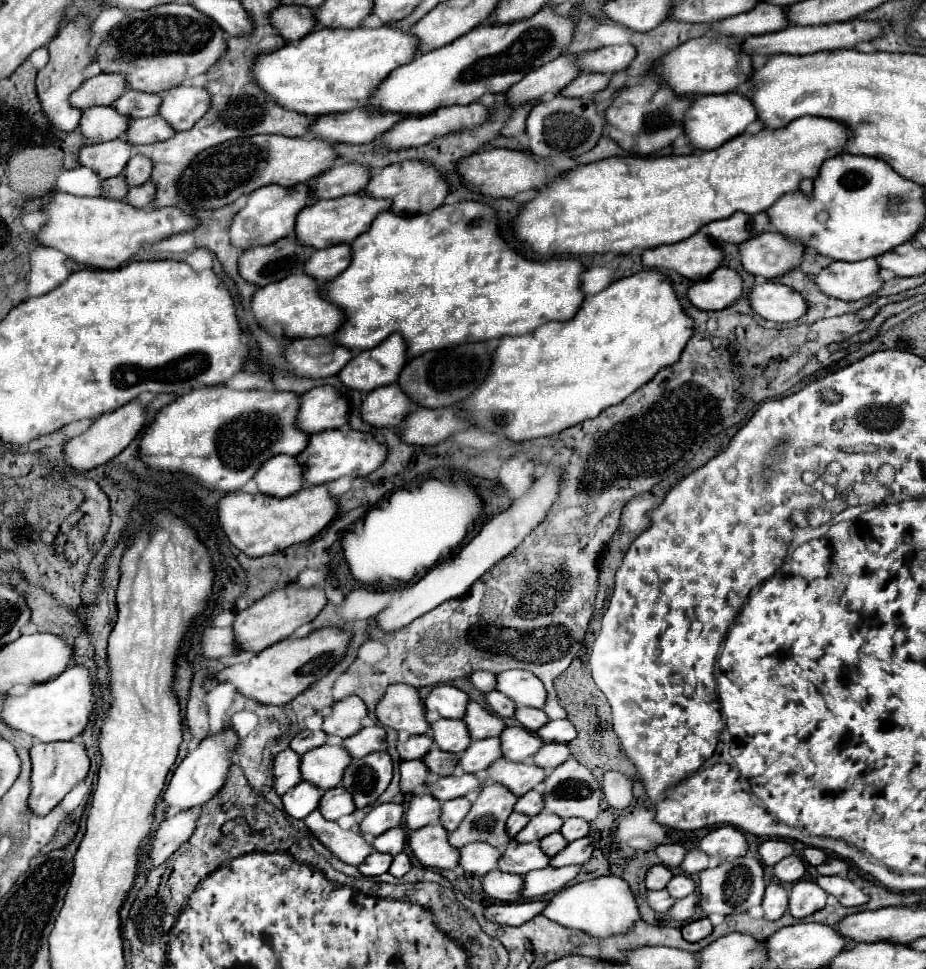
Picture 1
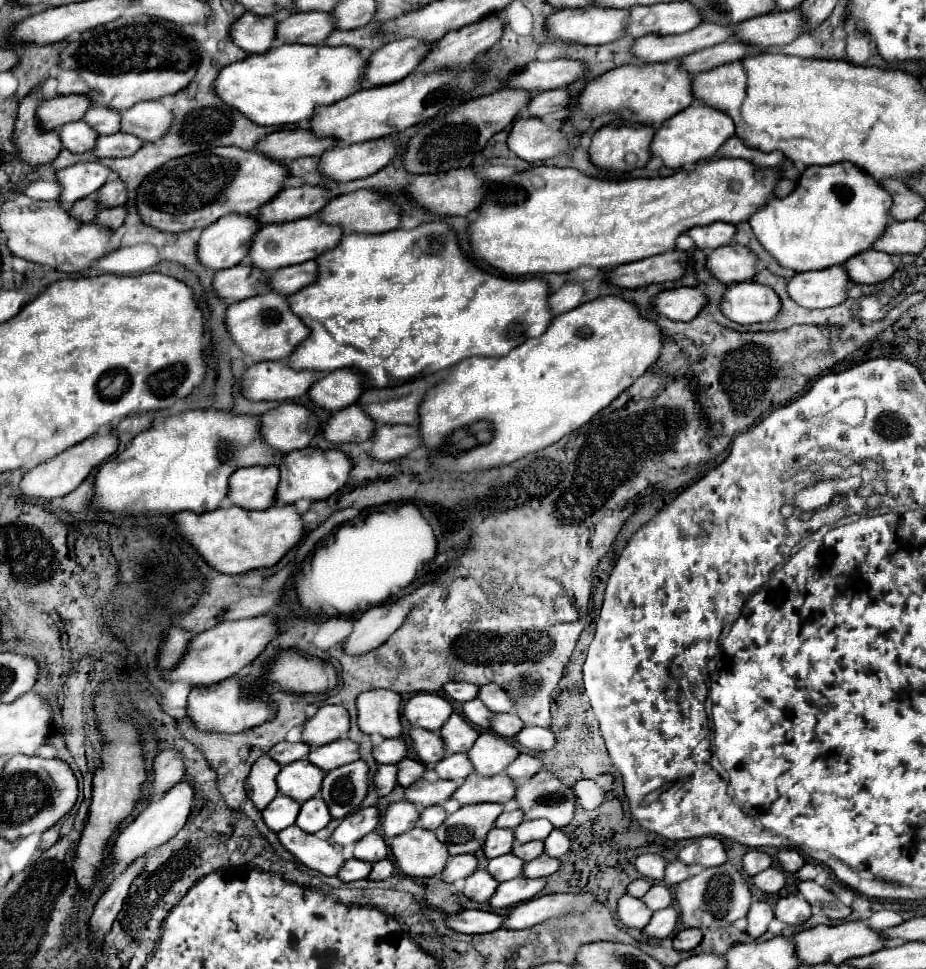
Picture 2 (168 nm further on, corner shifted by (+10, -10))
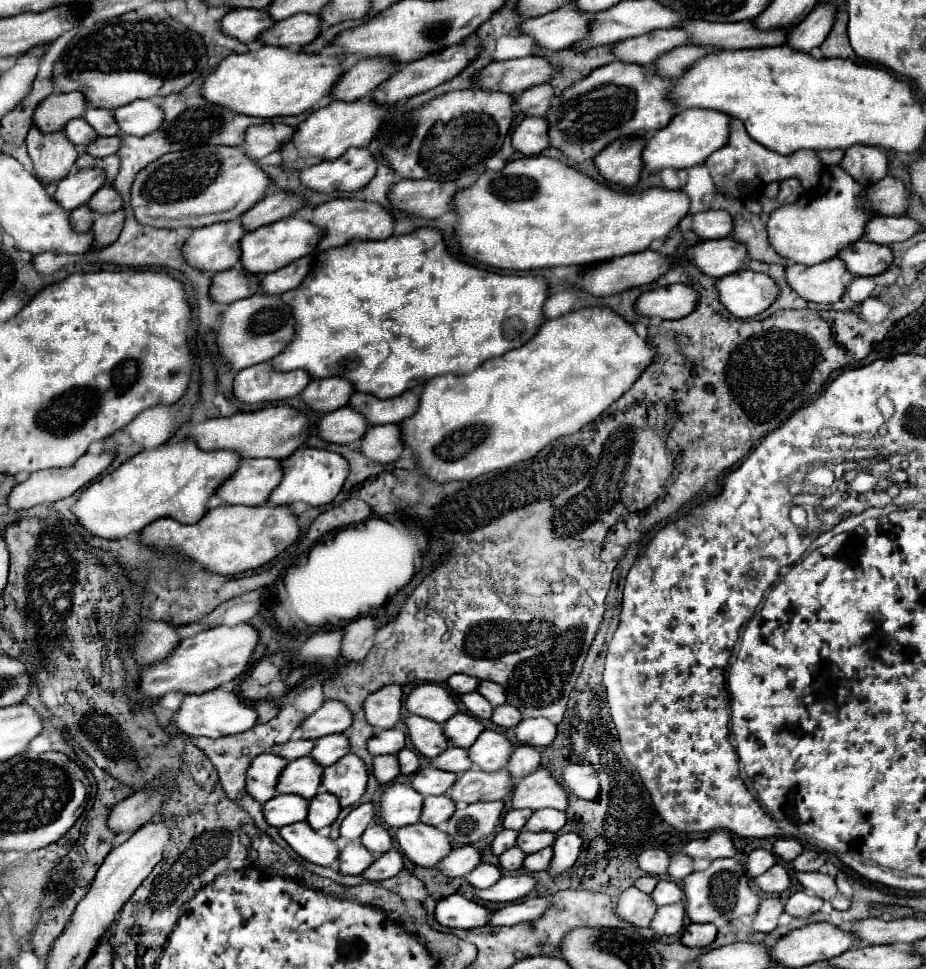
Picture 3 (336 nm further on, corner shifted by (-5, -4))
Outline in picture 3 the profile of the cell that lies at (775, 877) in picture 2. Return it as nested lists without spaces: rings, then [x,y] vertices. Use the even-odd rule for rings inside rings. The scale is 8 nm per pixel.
[[[775,864],[775,866],[771,866],[765,874],[757,876],[757,878],[755,878],[755,884],[757,884],[763,892],[779,894],[779,892],[785,892],[785,890],[789,888],[791,880],[789,880],[787,870],[785,870],[781,864]]]

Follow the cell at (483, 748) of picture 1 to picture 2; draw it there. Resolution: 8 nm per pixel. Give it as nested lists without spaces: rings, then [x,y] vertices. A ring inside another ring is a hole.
[[[450,754],[450,756],[442,758],[440,762],[436,762],[432,766],[432,772],[438,778],[464,780],[472,772],[472,764],[468,762],[468,756],[466,754]]]

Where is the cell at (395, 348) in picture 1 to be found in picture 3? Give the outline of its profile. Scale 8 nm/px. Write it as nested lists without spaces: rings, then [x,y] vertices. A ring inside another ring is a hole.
[[[337,376],[313,378],[309,386],[301,392],[301,398],[313,410],[333,412],[335,408],[347,406],[347,400],[353,396],[353,392],[355,392],[355,386],[343,378],[337,378]]]

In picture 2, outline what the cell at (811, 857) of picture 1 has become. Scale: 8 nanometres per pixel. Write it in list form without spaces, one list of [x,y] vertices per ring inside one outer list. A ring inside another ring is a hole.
[[[780,850],[776,854],[776,860],[782,866],[782,870],[786,870],[786,872],[798,872],[804,864],[804,858],[796,850]]]

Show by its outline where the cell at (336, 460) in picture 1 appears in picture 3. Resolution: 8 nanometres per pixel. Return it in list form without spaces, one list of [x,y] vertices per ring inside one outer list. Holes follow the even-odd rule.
[[[299,448],[295,454],[281,460],[281,466],[283,466],[283,480],[269,496],[269,502],[275,506],[293,502],[307,502],[311,506],[331,504],[349,476],[349,462],[341,454],[331,452],[327,448]]]

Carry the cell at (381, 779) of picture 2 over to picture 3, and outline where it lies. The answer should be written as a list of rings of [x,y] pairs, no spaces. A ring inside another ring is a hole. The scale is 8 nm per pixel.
[[[393,754],[387,756],[375,756],[373,760],[373,774],[381,784],[393,782],[401,772],[399,772],[399,760]]]

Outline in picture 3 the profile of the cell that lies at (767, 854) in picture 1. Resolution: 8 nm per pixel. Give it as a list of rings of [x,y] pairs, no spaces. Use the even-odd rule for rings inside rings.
[[[753,850],[747,858],[747,870],[753,878],[767,872],[773,864],[777,864],[777,856],[769,850]]]

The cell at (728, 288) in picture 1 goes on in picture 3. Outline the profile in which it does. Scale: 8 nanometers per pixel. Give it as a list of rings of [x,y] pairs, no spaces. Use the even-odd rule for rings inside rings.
[[[671,284],[657,292],[645,292],[637,300],[637,312],[643,316],[659,316],[663,320],[685,318],[695,308],[695,288],[689,284]]]

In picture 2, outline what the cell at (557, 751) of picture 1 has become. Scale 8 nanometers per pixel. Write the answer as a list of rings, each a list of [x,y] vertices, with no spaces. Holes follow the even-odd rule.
[[[518,754],[518,758],[512,764],[508,764],[504,774],[510,776],[514,782],[522,782],[526,778],[532,778],[532,774],[536,774],[540,768],[542,766],[540,766],[540,762],[534,756]]]

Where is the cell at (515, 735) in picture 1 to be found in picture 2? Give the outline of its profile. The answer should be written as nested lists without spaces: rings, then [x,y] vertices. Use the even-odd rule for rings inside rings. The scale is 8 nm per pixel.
[[[486,730],[478,736],[474,746],[468,750],[468,758],[474,772],[480,776],[496,776],[506,770],[508,762],[516,758],[518,748],[506,742],[502,736]]]

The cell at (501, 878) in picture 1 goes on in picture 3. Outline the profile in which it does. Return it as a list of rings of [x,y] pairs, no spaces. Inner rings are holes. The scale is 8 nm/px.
[[[481,862],[471,874],[469,874],[469,882],[473,888],[477,890],[485,890],[485,888],[491,888],[493,884],[497,884],[501,878],[501,870],[493,864],[487,864],[487,862]]]

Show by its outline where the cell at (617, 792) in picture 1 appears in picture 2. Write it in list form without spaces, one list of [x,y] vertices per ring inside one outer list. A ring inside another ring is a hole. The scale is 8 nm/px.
[[[576,780],[574,782],[574,796],[584,810],[594,810],[604,800],[604,792],[592,780]]]

